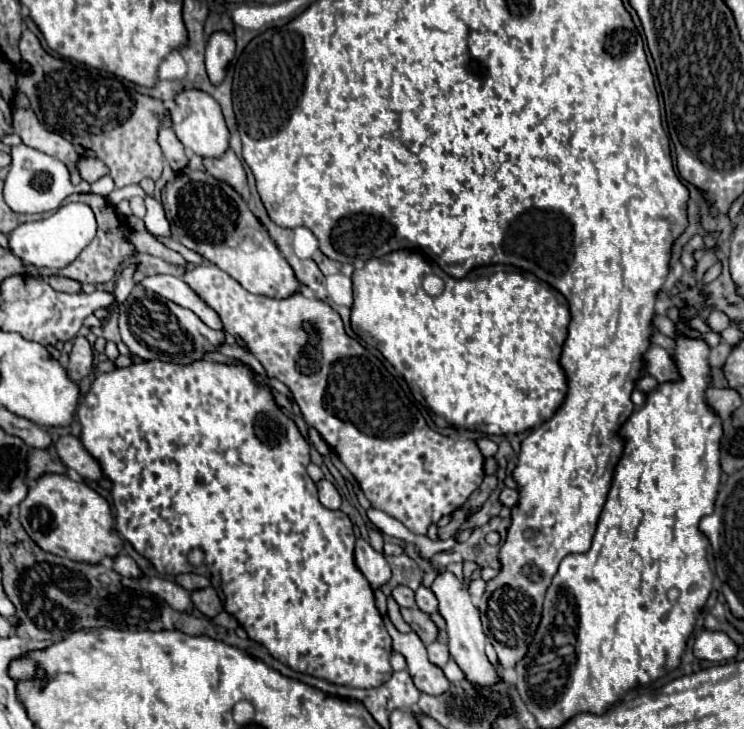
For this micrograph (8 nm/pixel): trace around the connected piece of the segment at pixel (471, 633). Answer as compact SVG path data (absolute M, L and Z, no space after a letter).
M437 568L437 576L431 584L431 590L435 594L435 598L439 600L439 614L445 618L447 622L447 634L449 634L449 652L451 658L461 666L461 670L465 672L467 680L479 686L487 686L487 684L495 684L499 682L493 666L489 664L487 656L485 656L485 644L487 638L481 630L481 620L479 620L479 610L473 604L467 586L461 584L449 570L445 568Z

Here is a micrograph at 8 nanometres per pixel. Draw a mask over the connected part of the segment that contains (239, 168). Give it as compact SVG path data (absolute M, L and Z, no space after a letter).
M231 148L219 158L203 158L203 166L217 180L223 180L223 182L231 184L245 200L249 198L247 176L245 176L243 164L241 164L241 160L235 156L235 152Z

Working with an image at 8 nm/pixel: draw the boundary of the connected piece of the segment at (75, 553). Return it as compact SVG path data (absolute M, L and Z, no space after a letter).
M43 474L19 504L19 520L39 548L69 560L97 564L105 556L113 558L121 548L107 500L65 474Z

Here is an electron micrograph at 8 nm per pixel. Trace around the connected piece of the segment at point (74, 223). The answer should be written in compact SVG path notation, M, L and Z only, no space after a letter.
M81 202L65 204L49 218L43 218L39 222L19 224L19 228L15 228L9 234L9 250L17 258L21 258L25 264L59 270L71 264L79 256L79 252L95 238L95 232L97 232L95 216L87 204L81 204Z

